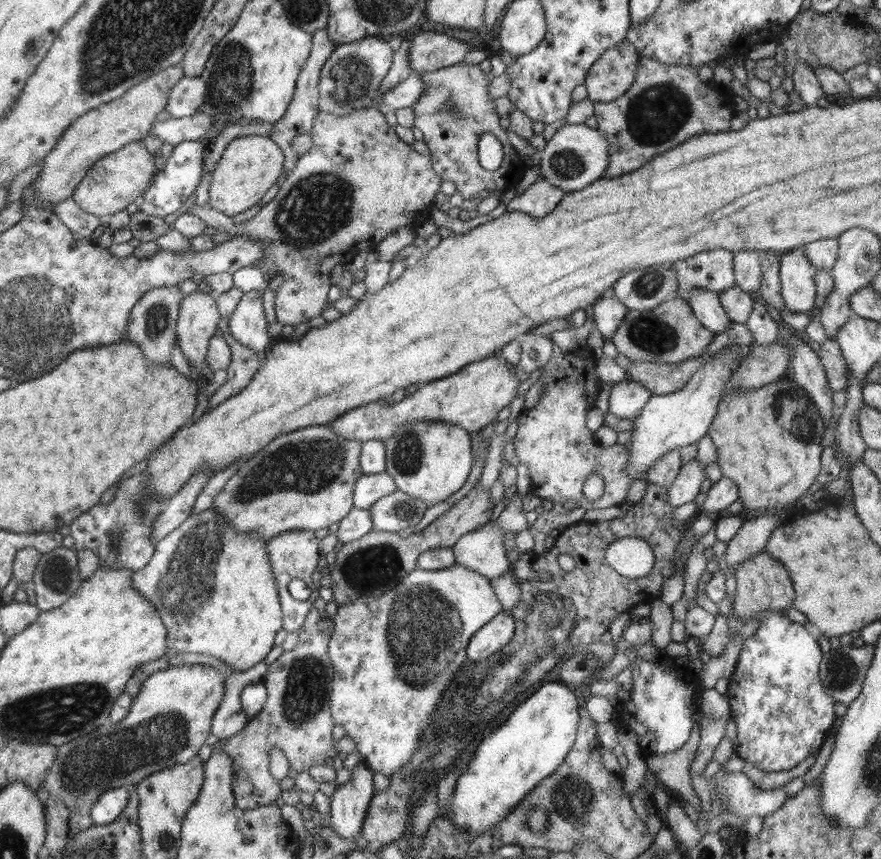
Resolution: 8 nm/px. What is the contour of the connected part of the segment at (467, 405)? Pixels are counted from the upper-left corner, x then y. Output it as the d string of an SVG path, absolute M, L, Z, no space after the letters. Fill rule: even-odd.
M492 354L482 360L468 363L446 378L420 384L413 394L406 394L400 402L386 405L387 401L390 401L390 396L387 396L378 402L353 408L325 427L330 428L342 440L356 440L356 442L370 440L384 442L390 436L394 436L394 432L402 423L410 421L427 423L446 421L457 424L458 428L462 428L466 433L478 433L490 422L495 423L498 412L516 398L516 390L521 382L510 369L502 355Z

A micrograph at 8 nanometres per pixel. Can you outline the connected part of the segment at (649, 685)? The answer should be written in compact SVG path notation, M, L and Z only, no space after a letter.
M638 657L630 667L632 688L629 697L615 707L616 722L638 737L644 758L678 750L686 744L693 731L692 715L698 711L704 690L700 678L690 678L685 664L676 658L654 662Z

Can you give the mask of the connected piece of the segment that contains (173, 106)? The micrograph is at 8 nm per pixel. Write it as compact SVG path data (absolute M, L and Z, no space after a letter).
M184 75L168 93L165 110L174 118L184 118L201 112L205 105L206 84L200 77Z

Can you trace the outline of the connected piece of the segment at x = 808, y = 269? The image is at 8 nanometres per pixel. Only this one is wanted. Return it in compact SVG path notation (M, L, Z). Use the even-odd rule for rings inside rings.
M802 247L778 258L781 295L788 310L808 313L816 300L814 276L818 269L808 260Z

